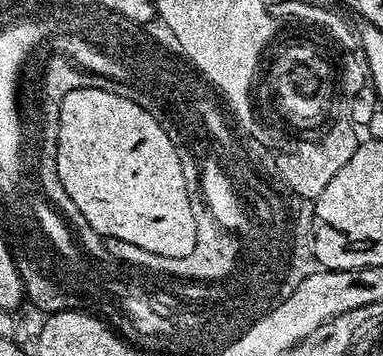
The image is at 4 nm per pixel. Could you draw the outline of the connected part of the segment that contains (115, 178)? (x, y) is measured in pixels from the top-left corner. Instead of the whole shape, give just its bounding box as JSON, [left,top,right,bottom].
[58,88,198,258]

